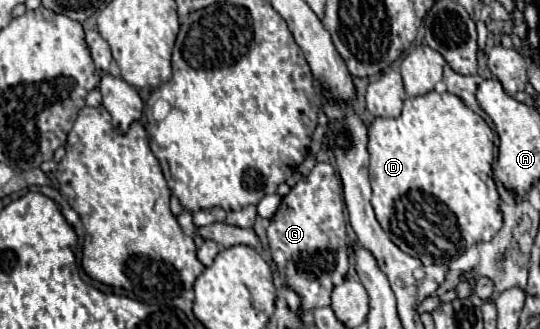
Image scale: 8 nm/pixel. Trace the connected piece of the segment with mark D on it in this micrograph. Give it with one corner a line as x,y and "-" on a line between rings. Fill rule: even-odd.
429,91
427,95
419,95
415,99
405,99
403,103
403,113
397,119
383,119
377,117
371,125
369,125
369,155
371,155
371,163
369,163
369,179
371,179
371,187
373,187
373,197
371,197
371,205
375,209
375,217
381,225
381,229
389,235
389,239
407,255
417,257
423,263
423,255
433,257
433,263
443,265
449,263
453,257
461,255
461,251
465,251
469,245
479,243
479,241
489,241
499,229
501,229
501,213
499,213
499,195
497,195
497,187
493,181
493,171
491,171
491,163
493,163
493,131
491,127
485,123
485,119
477,113
473,113
469,107
465,107
465,103
461,103
461,99
457,99
457,95
453,93
437,93
437,91

